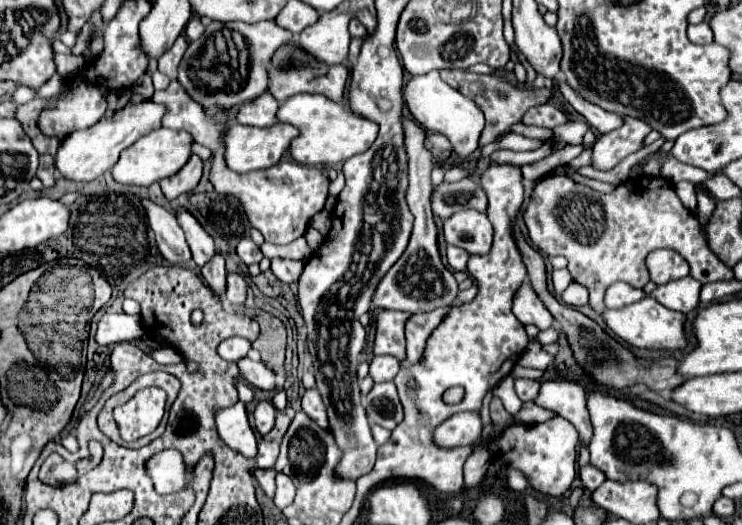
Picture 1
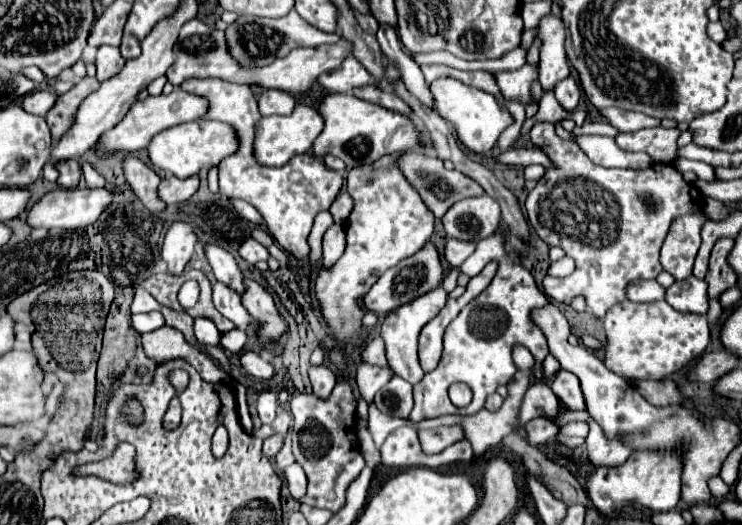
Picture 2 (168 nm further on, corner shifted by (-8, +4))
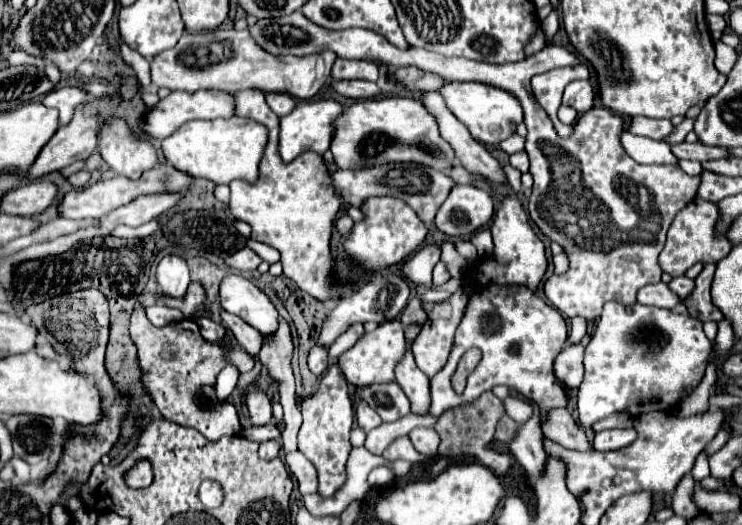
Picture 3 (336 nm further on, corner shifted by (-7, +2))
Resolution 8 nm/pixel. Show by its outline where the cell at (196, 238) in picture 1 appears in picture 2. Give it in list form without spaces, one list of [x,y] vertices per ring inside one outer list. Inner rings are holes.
[[[203,245],[207,261],[217,277],[217,281],[233,287],[237,293],[243,293],[243,275],[233,259],[233,255],[219,245]]]

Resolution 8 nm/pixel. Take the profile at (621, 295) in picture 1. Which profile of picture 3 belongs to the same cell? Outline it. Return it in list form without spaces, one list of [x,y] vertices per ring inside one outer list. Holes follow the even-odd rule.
[[[656,283],[656,285],[646,285],[638,291],[638,303],[664,307],[664,309],[676,309],[680,303],[680,297],[674,295],[666,283]]]

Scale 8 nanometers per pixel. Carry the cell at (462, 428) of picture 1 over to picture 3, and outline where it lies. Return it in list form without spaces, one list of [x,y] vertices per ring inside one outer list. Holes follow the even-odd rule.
[[[416,427],[416,431],[408,433],[408,439],[422,455],[436,455],[438,451],[438,435],[432,427]]]

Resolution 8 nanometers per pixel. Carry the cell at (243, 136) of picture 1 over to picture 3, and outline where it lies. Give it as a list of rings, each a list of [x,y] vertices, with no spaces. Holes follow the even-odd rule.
[[[334,99],[328,101],[300,101],[296,109],[280,119],[280,157],[284,163],[290,163],[296,155],[304,151],[326,153],[330,149],[330,141],[334,137],[334,121],[344,113],[344,105]]]

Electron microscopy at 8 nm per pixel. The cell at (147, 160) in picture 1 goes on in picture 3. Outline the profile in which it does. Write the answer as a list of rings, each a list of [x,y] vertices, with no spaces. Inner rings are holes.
[[[214,119],[214,121],[192,121],[184,123],[174,135],[162,141],[166,161],[176,169],[186,171],[194,177],[210,179],[214,183],[230,183],[242,179],[254,183],[258,179],[258,163],[268,143],[268,129],[252,119]]]

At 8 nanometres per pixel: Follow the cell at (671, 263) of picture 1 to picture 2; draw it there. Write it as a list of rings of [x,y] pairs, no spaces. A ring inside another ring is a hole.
[[[705,213],[693,217],[679,217],[669,229],[669,235],[661,249],[661,265],[677,281],[687,279],[693,271],[693,261],[701,245],[699,231],[705,219]]]

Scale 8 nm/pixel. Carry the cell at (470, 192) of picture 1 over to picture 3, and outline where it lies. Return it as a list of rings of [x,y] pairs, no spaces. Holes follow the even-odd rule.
[[[386,163],[368,169],[336,169],[332,173],[332,187],[348,205],[360,207],[370,197],[396,197],[408,203],[426,225],[434,221],[436,211],[448,197],[452,185],[454,181],[442,171],[434,171],[418,163]]]

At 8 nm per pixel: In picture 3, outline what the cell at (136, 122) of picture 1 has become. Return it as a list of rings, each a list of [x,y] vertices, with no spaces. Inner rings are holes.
[[[172,91],[166,99],[162,99],[148,113],[148,121],[144,121],[142,129],[144,129],[144,133],[152,135],[154,139],[164,139],[164,137],[172,135],[176,129],[180,129],[182,123],[188,123],[188,121],[194,121],[194,119],[216,119],[216,117],[230,119],[232,115],[234,115],[232,93],[224,93],[224,91],[196,91],[196,93]]]

